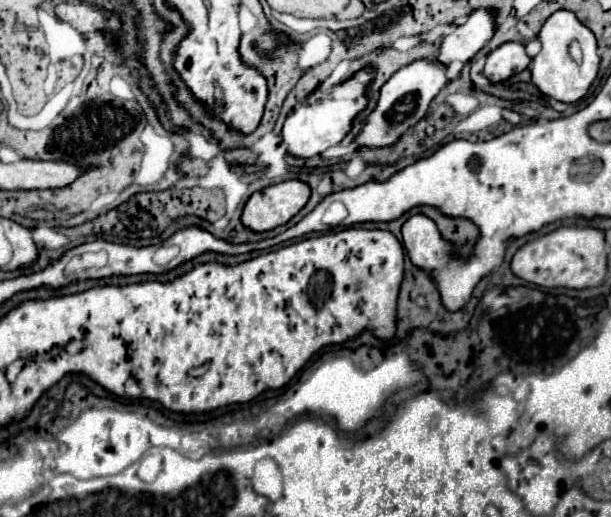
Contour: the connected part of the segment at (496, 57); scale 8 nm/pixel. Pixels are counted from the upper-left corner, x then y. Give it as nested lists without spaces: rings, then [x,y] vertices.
[[[504,43],[498,49],[494,49],[484,65],[484,75],[492,81],[504,81],[512,77],[514,73],[524,71],[530,65],[530,57],[526,53],[526,47],[522,43]]]

